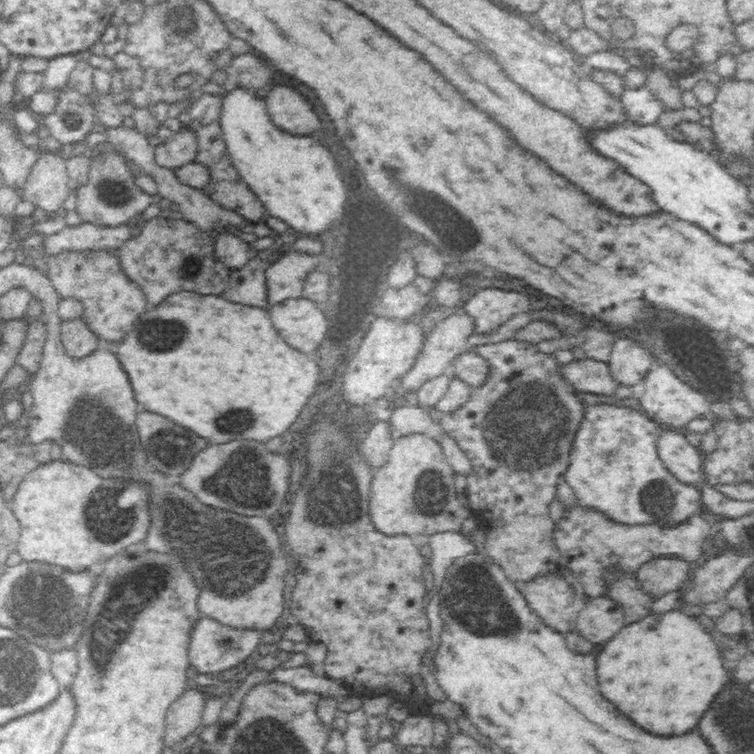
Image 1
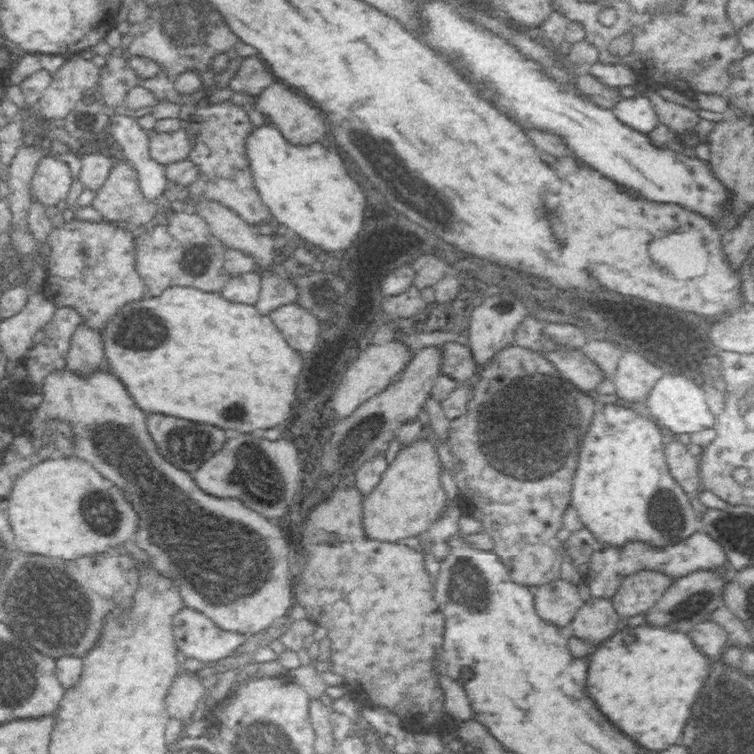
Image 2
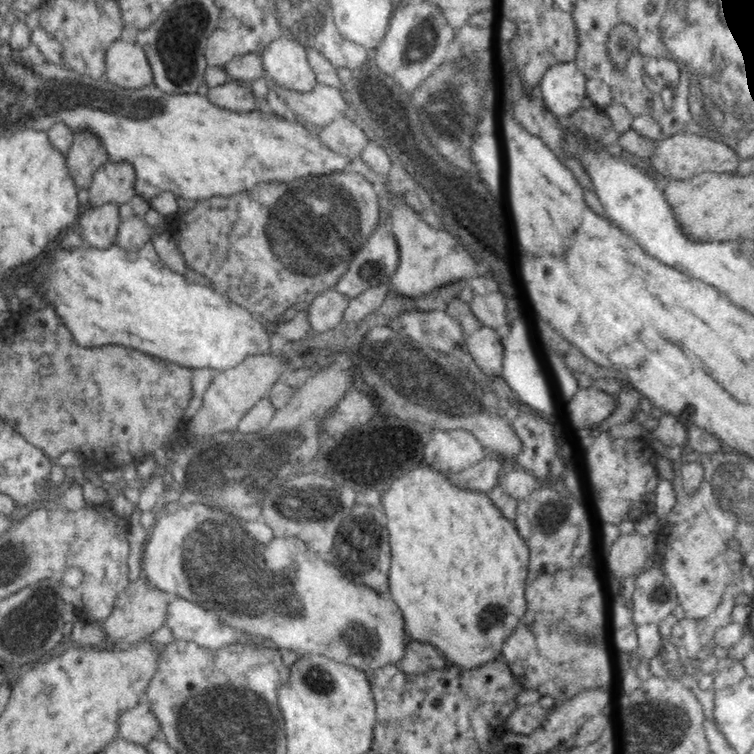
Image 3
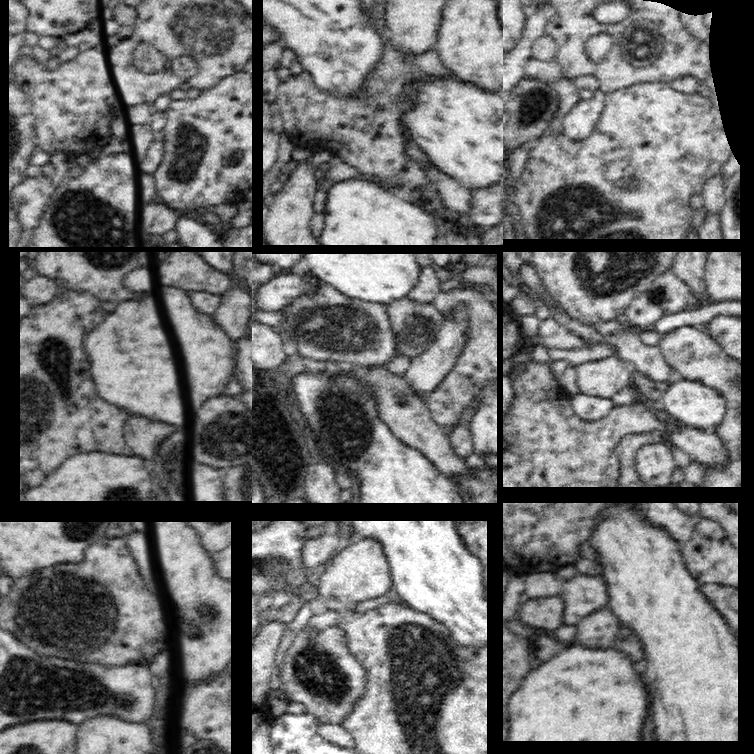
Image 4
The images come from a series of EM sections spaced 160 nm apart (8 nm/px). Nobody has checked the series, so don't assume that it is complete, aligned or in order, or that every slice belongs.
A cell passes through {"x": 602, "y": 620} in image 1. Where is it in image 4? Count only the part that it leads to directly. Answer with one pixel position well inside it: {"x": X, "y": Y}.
{"x": 547, "y": 613}

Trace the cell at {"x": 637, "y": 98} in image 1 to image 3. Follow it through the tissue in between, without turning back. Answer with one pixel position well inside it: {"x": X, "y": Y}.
{"x": 561, "y": 90}

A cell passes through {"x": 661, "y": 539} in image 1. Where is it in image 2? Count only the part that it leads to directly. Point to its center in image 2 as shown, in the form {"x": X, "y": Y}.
{"x": 602, "y": 567}

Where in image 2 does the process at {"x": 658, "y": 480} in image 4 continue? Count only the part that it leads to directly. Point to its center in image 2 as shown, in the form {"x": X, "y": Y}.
{"x": 684, "y": 468}

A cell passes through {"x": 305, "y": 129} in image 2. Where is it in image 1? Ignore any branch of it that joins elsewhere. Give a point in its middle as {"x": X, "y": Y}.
{"x": 288, "y": 110}

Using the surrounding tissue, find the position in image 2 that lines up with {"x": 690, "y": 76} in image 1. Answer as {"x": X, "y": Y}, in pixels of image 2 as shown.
{"x": 694, "y": 81}

